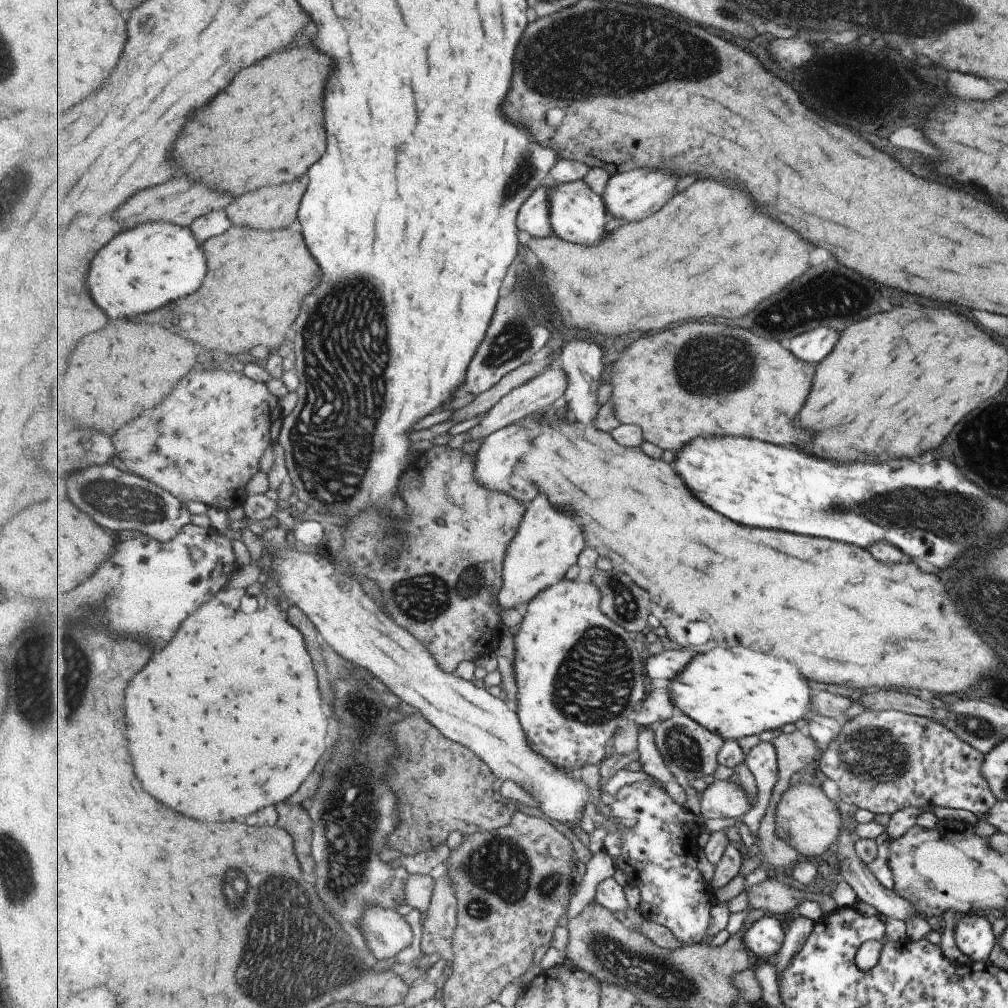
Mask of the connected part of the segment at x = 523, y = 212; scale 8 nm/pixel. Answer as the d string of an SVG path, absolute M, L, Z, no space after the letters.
M554 181L540 186L533 194L523 202L519 210L518 225L521 232L527 232L532 238L547 238L556 236L551 226L551 202L549 194L555 190Z

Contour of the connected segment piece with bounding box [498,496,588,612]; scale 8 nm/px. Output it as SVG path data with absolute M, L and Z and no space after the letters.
M547 496L535 498L527 508L527 518L523 518L504 563L504 584L498 595L500 606L524 612L540 593L564 580L588 546L585 534L581 522L571 512L557 510Z

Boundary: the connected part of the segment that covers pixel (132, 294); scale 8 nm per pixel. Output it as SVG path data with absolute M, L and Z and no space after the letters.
M151 222L119 234L115 242L103 248L103 254L99 254L95 266L91 266L89 286L93 298L111 318L135 318L197 292L207 272L209 262L205 248L190 227Z

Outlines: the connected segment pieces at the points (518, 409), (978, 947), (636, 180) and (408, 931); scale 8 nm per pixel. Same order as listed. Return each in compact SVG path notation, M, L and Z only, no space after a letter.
M549 368L545 373L538 375L535 379L528 381L524 386L513 390L507 397L504 397L491 412L489 412L489 418L485 416L485 420L473 428L471 439L473 438L485 438L489 434L493 434L495 430L515 422L515 420L521 420L533 412L541 412L543 408L549 408L553 406L559 398L564 398L567 388L569 387L568 373L562 368Z
M982 914L965 915L955 926L952 936L957 949L967 956L971 962L987 961L989 952L993 947L994 936L992 926Z
M641 168L631 172L612 175L607 184L607 190L603 194L603 202L606 202L610 218L617 218L626 222L639 222L659 212L674 197L681 176L663 172L657 168Z
M370 907L359 928L369 950L380 960L397 958L415 940L411 924L396 911Z

